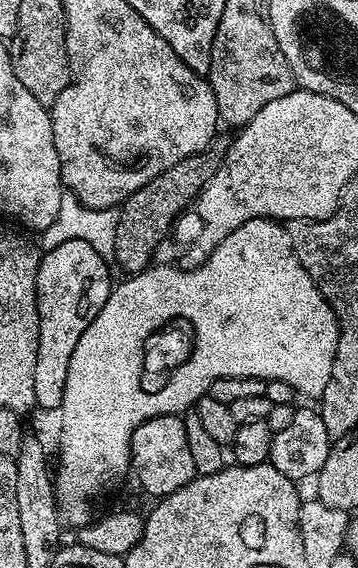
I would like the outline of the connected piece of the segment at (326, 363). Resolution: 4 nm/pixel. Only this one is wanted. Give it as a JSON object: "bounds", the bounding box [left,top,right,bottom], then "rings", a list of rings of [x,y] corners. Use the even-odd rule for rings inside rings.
{"bounds":[55,218,341,528],"rings":[[[271,218],[247,220],[247,224],[235,228],[235,232],[231,232],[231,236],[227,236],[227,240],[218,244],[217,250],[211,252],[208,262],[195,267],[194,270],[182,270],[173,264],[157,265],[150,265],[148,270],[126,277],[124,279],[126,282],[121,282],[118,286],[116,283],[110,289],[107,304],[103,304],[99,316],[95,316],[95,320],[91,320],[91,324],[87,324],[87,332],[83,332],[83,336],[79,336],[79,344],[75,344],[75,352],[71,352],[71,368],[67,368],[67,388],[63,388],[63,400],[59,411],[59,417],[61,417],[61,467],[58,470],[56,467],[55,470],[55,489],[59,513],[68,525],[69,522],[73,525],[73,528],[89,525],[94,517],[93,510],[89,507],[89,501],[92,498],[99,497],[104,490],[115,489],[124,480],[125,474],[127,478],[131,470],[129,449],[135,428],[139,428],[139,424],[143,424],[155,416],[167,416],[168,414],[181,416],[194,409],[197,402],[208,395],[211,384],[215,384],[215,380],[220,378],[260,378],[265,382],[284,380],[286,384],[291,384],[291,388],[298,395],[306,394],[313,400],[320,399],[321,394],[327,388],[327,380],[331,380],[331,368],[335,364],[335,352],[339,344],[341,323],[338,322],[337,313],[331,308],[331,304],[317,291],[311,276],[307,276],[307,272],[299,264],[299,256],[295,256],[291,240],[280,221]],[[173,315],[184,315],[186,318],[192,319],[194,325],[197,325],[197,350],[189,365],[184,367],[185,370],[177,370],[171,385],[162,391],[162,394],[148,395],[138,385],[138,371],[142,362],[141,341],[146,334],[149,334],[149,331],[153,330],[153,327],[157,327],[160,322],[165,322],[167,318],[173,318]]]}

